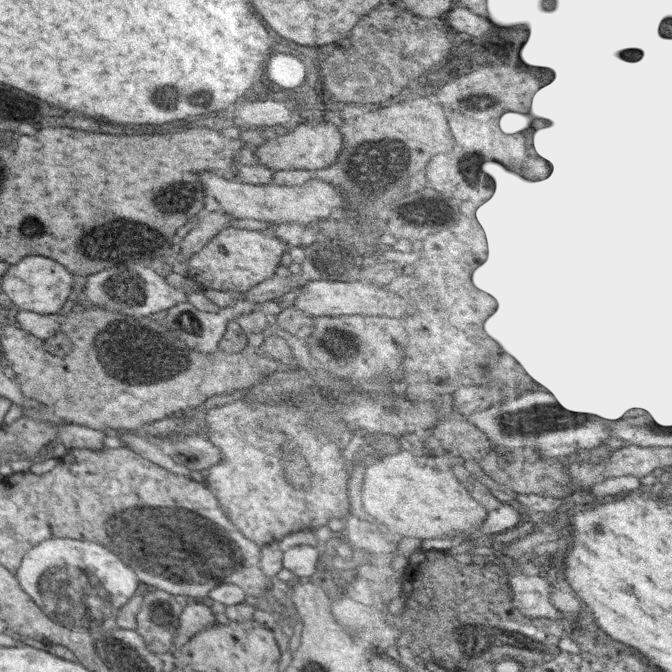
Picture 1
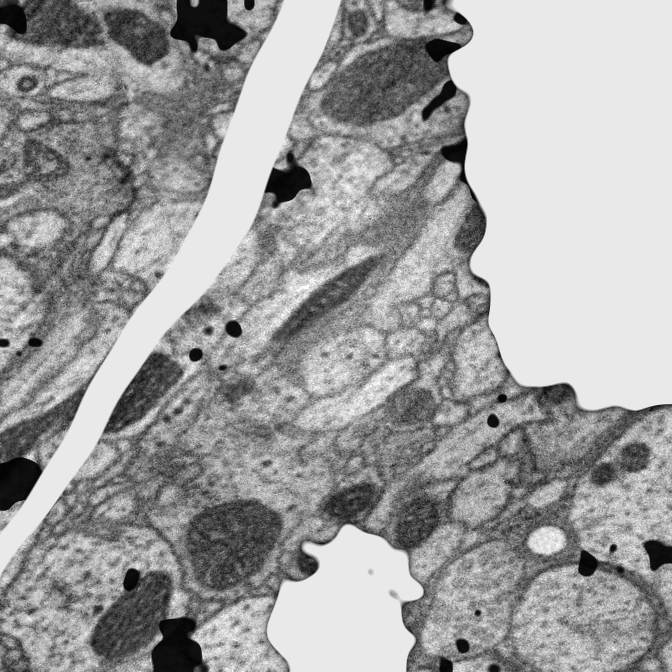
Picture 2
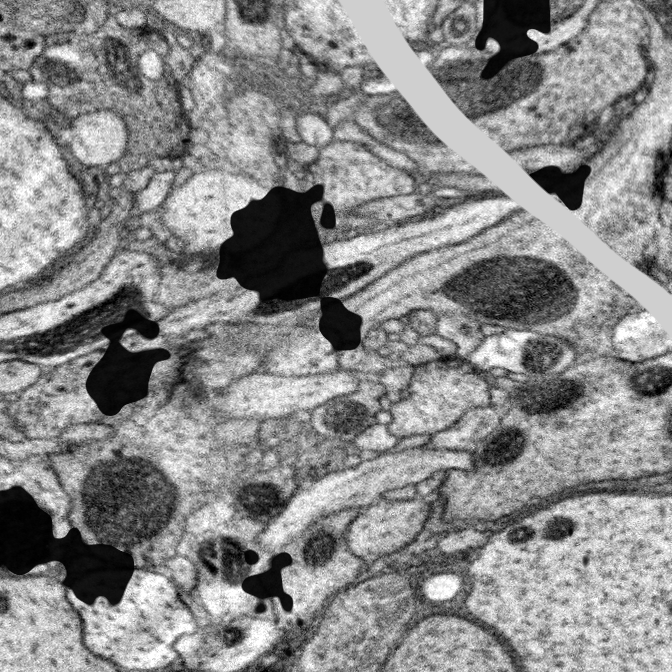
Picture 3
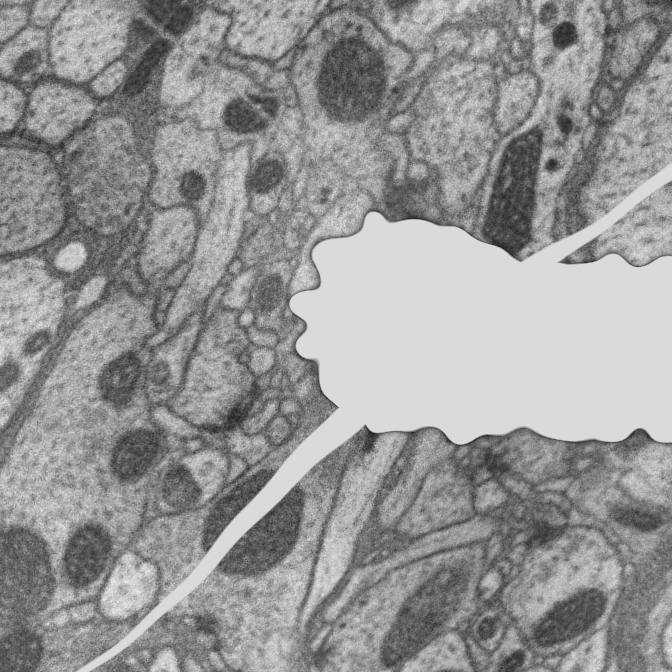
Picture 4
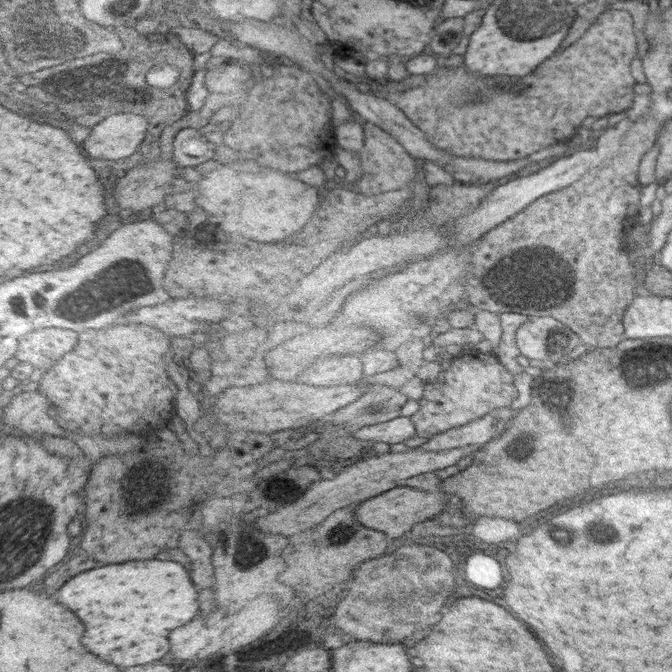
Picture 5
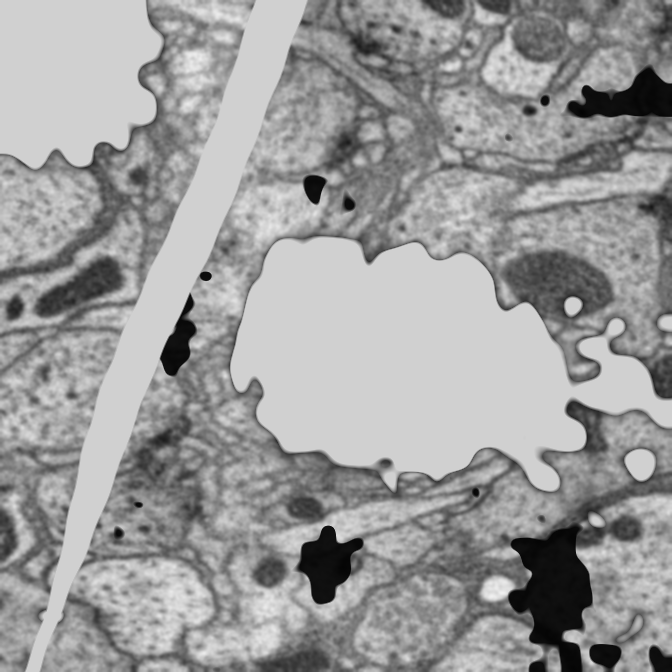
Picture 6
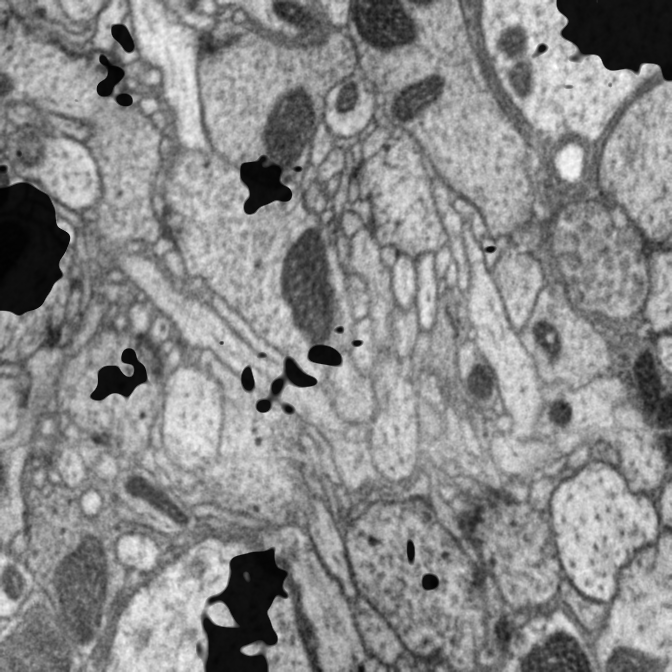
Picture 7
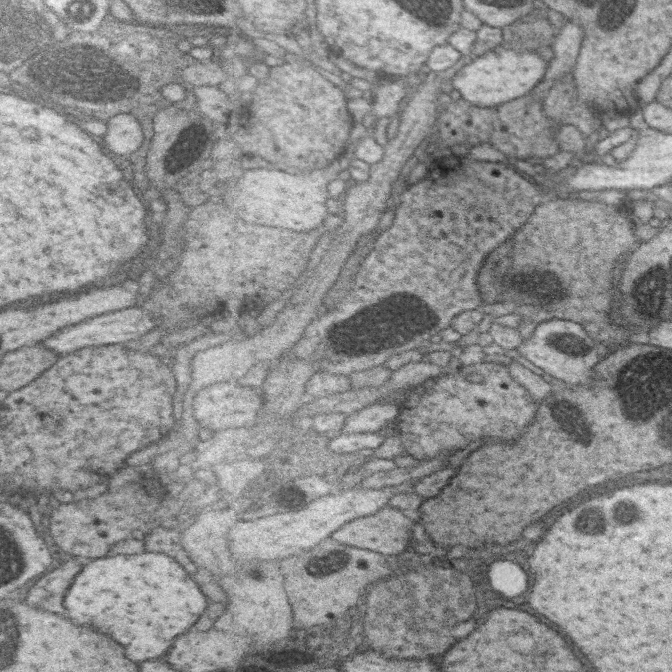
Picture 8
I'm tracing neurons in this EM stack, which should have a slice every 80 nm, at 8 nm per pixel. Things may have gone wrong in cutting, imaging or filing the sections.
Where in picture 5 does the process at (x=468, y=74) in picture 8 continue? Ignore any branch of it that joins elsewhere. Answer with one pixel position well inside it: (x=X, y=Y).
(x=492, y=53)

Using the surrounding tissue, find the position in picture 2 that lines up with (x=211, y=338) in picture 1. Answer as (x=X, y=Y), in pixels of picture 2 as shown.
(x=456, y=274)

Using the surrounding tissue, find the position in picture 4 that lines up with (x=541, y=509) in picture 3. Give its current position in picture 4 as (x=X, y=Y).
(x=42, y=367)

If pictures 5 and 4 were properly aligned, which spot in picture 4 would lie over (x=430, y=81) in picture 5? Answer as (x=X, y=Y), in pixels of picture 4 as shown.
(x=464, y=591)

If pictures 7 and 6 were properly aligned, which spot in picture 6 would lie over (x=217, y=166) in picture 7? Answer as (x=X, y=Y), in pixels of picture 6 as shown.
(x=521, y=210)

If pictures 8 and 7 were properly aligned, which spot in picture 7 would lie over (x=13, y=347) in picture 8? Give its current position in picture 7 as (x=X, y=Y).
(x=359, y=649)

